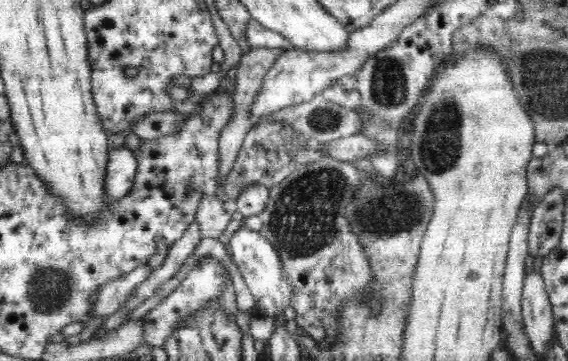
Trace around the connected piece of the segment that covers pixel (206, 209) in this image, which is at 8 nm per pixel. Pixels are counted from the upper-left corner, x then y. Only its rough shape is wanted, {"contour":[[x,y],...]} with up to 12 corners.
{"contour":[[203,193],[195,221],[218,238],[231,220],[222,201]]}

